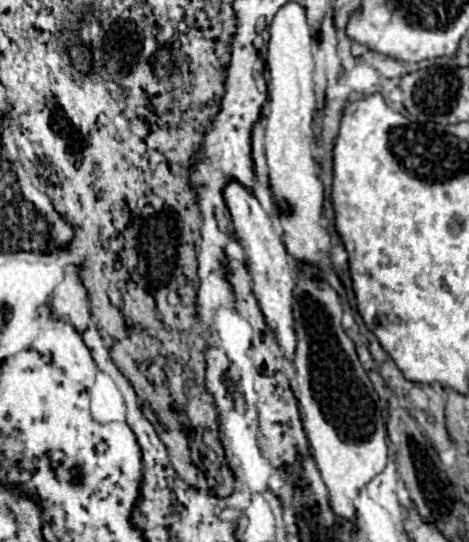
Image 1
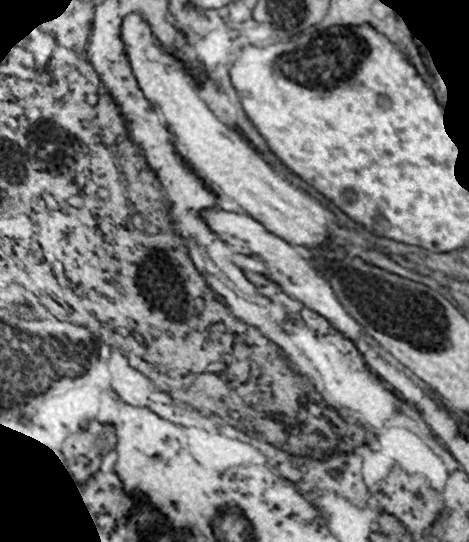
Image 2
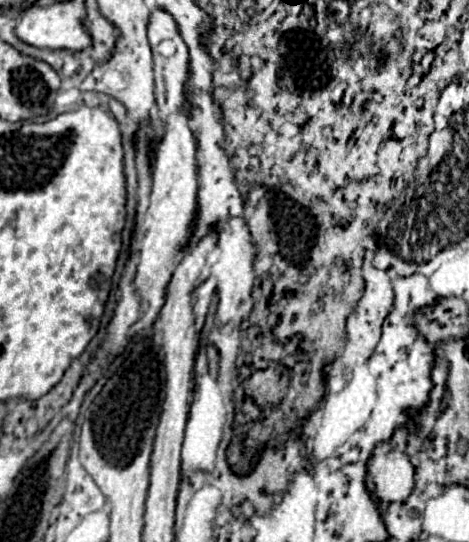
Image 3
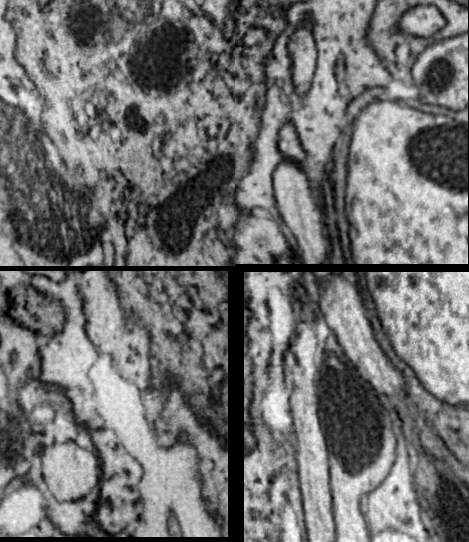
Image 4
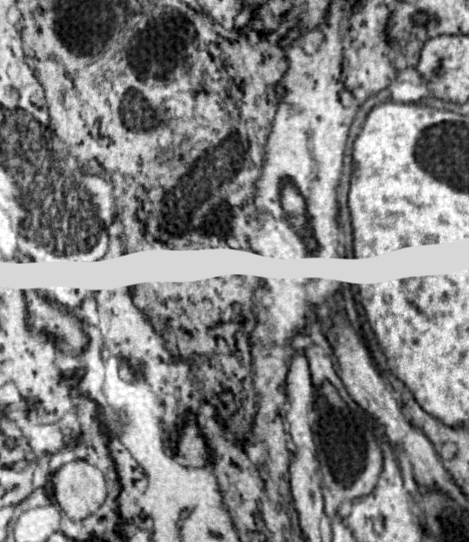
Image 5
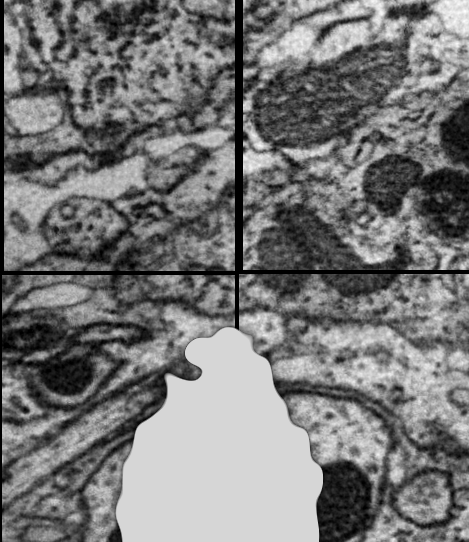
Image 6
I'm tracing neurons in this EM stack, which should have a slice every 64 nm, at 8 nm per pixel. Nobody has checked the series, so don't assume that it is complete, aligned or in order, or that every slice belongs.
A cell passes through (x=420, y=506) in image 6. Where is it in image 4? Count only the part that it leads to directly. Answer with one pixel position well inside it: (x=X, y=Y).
(x=451, y=72)

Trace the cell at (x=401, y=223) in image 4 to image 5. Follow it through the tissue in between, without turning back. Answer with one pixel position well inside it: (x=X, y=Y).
(x=440, y=214)

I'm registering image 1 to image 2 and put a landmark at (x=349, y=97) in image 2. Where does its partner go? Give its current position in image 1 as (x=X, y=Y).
(x=431, y=202)

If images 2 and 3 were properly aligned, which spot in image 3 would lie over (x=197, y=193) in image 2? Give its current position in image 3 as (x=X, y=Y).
(x=216, y=186)

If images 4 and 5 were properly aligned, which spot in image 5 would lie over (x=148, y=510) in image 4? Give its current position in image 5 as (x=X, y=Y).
(x=156, y=526)

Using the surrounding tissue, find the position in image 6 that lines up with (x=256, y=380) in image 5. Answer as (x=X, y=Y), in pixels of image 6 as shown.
(x=141, y=292)

